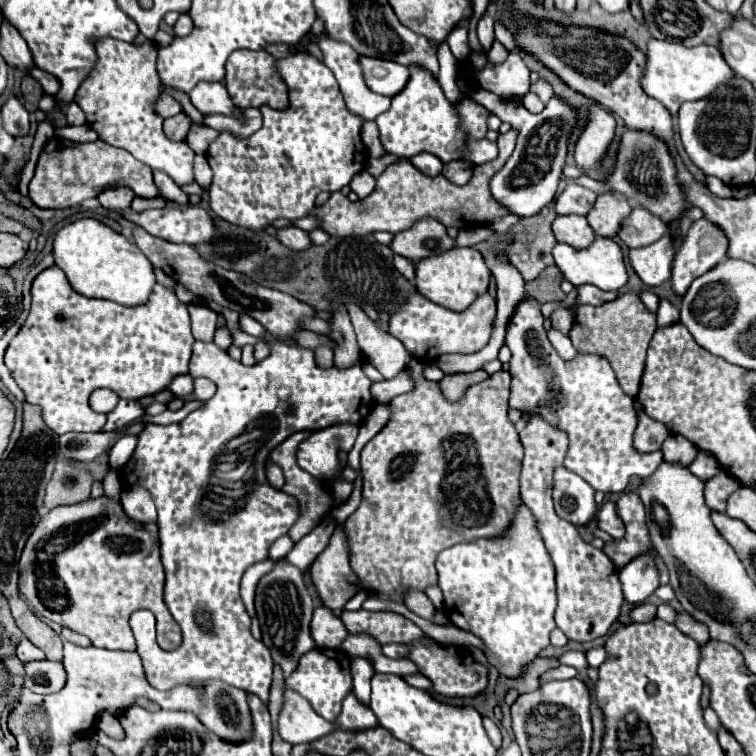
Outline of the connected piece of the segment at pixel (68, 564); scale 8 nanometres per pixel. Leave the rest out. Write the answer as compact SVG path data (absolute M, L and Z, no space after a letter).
M110 497L88 499L78 505L62 505L52 509L46 517L40 519L32 535L28 537L18 561L18 569L20 595L32 607L32 611L54 623L70 627L76 633L86 635L94 647L134 651L136 645L128 625L128 617L136 609L150 609L156 615L156 639L162 649L176 649L182 641L180 627L162 601L164 577L160 577L158 525L134 523L122 511L122 505Z

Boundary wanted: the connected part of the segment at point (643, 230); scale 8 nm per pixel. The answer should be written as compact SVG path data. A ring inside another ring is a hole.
M634 207L632 213L622 221L618 237L628 247L644 247L658 241L668 231L668 225L662 219L654 217L642 207Z

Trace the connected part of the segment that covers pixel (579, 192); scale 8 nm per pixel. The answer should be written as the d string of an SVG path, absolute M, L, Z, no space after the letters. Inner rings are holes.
M566 185L566 189L554 199L554 211L558 215L570 215L570 213L576 213L576 215L586 215L592 205L596 201L596 193L586 189L586 187L580 187L580 185Z

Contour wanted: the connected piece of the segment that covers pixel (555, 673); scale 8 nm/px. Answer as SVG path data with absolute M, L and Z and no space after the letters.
M560 665L560 667L556 667L556 669L552 669L552 671L548 671L546 675L544 675L544 683L546 681L550 681L550 679L568 679L568 677L578 677L578 671L574 669L574 667L568 667L568 665Z

